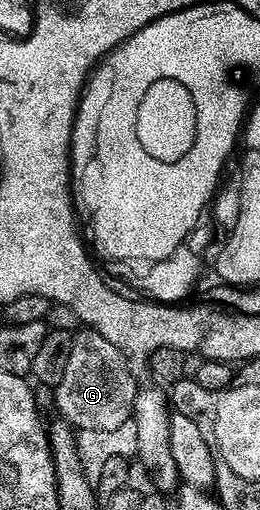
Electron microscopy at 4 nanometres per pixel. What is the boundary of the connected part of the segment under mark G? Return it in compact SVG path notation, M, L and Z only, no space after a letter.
M93 329L73 332L72 353L60 385L53 388L54 403L63 420L78 431L84 429L117 429L131 422L134 398L140 383L134 379L129 363L117 343L108 341Z

